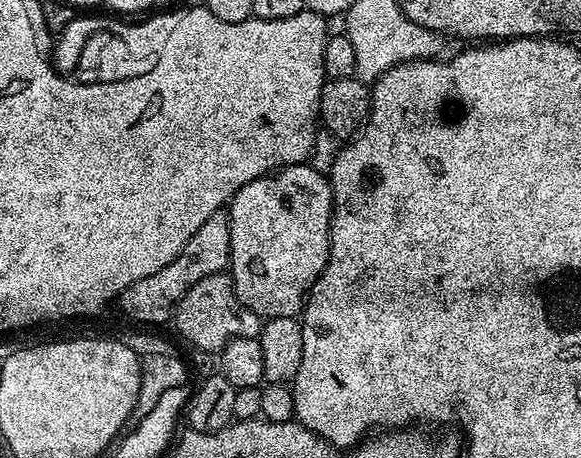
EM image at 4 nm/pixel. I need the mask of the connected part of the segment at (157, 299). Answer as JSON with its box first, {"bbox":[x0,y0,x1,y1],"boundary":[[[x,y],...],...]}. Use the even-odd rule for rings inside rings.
{"bbox":[119,211,231,325],"boundary":[[[222,211],[211,215],[191,239],[187,239],[187,247],[167,263],[167,267],[162,267],[155,271],[155,275],[147,275],[147,279],[139,279],[139,283],[131,283],[122,291],[119,298],[119,306],[133,321],[138,321],[141,325],[161,325],[168,322],[173,316],[179,299],[195,287],[201,279],[207,279],[207,275],[215,275],[228,270],[229,256],[231,255],[231,227],[229,226],[229,214]]]}

